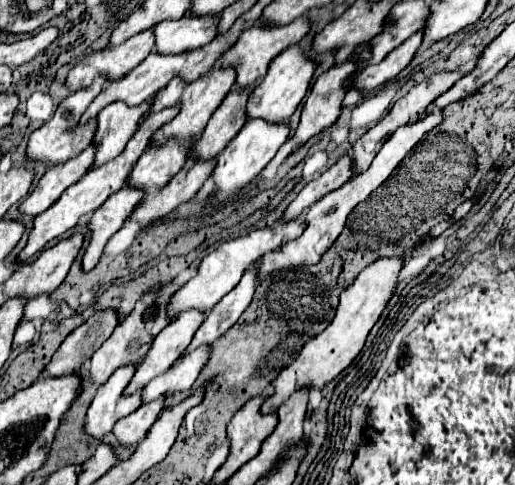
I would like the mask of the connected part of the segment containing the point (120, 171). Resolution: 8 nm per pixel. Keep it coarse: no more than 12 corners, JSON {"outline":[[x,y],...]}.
{"outline":[[180,103],[148,115],[112,163],[88,171],[36,215],[20,261],[126,185],[136,159]]}

